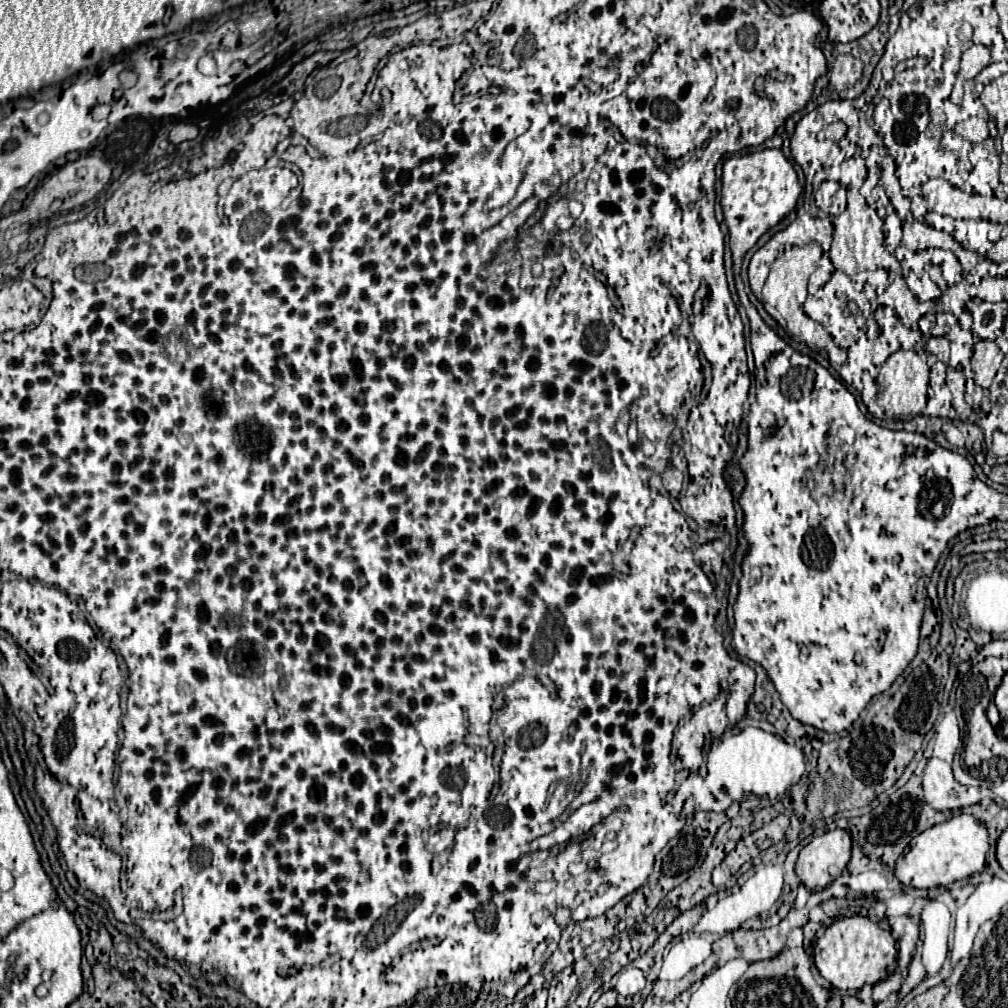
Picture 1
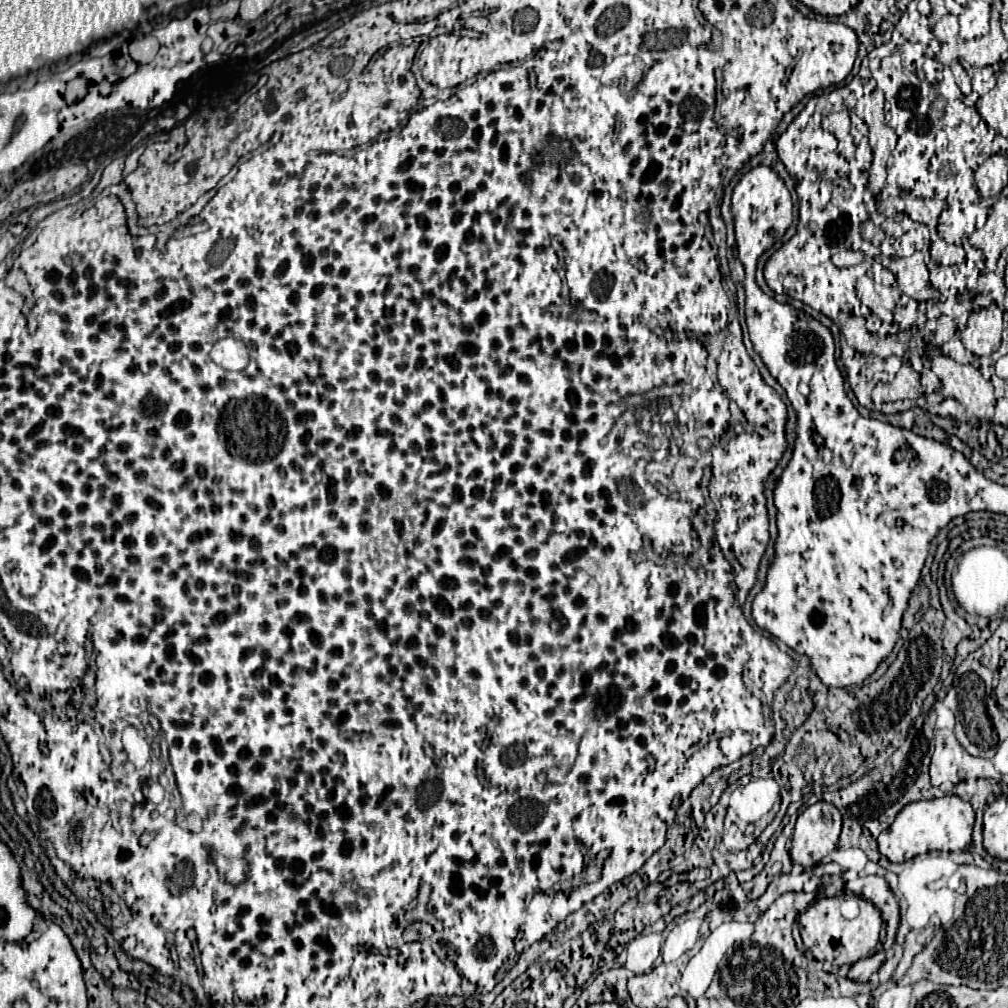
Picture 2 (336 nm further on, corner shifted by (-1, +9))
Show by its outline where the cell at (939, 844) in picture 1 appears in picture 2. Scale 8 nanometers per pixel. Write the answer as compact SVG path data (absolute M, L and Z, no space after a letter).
M947 795L941 799L931 801L917 801L909 803L893 821L893 825L879 835L879 851L883 857L887 857L891 863L903 863L917 855L929 853L929 851L963 851L971 843L975 823L975 811L969 801Z

